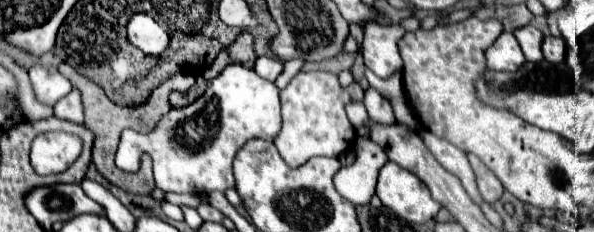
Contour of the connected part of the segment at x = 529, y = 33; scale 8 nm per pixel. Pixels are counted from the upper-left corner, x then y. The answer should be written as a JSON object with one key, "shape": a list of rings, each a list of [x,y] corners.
{"shape":[[[523,26],[519,30],[515,30],[515,38],[521,44],[521,50],[525,54],[525,58],[529,62],[541,62],[543,54],[541,54],[541,42],[543,42],[543,34],[533,28],[533,26]]]}

